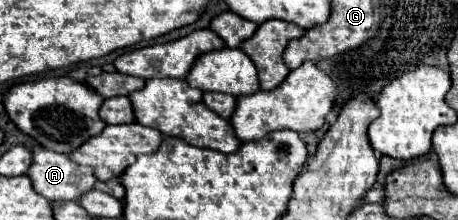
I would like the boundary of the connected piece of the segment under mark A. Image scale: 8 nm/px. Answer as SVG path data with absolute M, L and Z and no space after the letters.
M34 147L34 163L28 177L36 193L48 201L78 201L84 193L94 189L96 177L90 171L80 171L80 165L70 161L68 155Z

